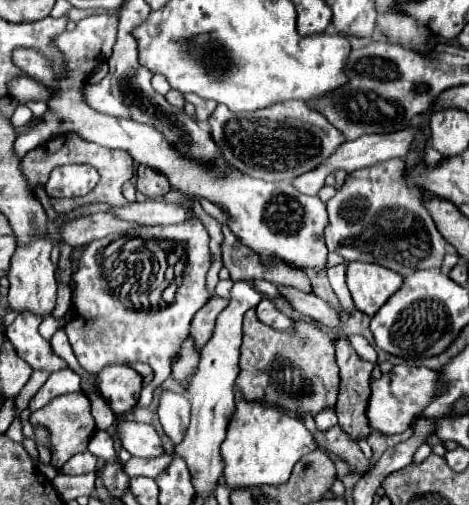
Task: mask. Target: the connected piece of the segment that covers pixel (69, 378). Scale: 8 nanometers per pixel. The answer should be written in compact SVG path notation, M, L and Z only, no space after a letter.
M63 369L59 373L51 373L49 379L45 381L45 385L33 395L33 399L29 403L29 409L37 411L37 409L41 409L43 405L47 405L51 399L55 399L59 395L79 391L81 389L79 381L81 379L73 371L69 371L69 369Z

